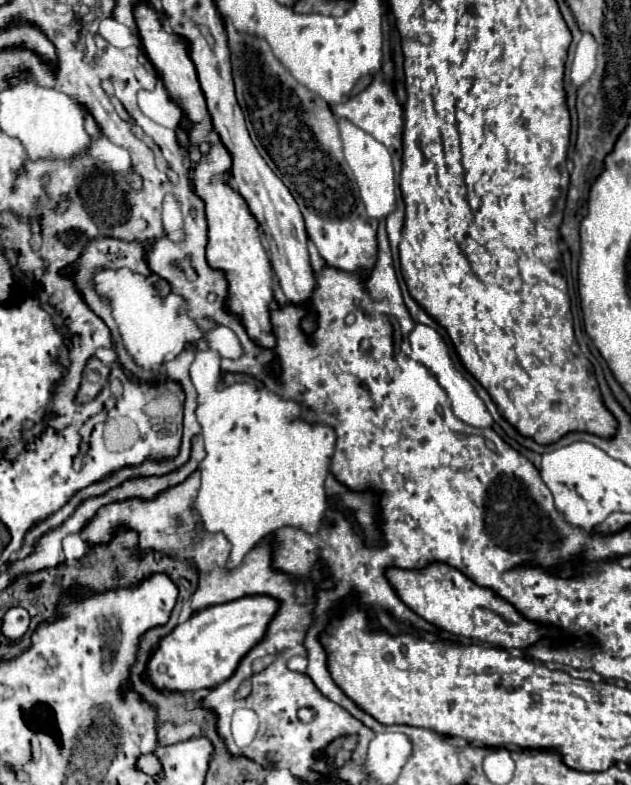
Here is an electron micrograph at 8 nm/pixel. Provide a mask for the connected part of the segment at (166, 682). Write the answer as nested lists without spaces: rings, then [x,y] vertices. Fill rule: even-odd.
[[[267,595],[241,597],[239,601],[211,605],[197,611],[197,615],[177,625],[167,637],[161,639],[159,649],[149,661],[149,679],[161,691],[197,691],[227,681],[239,667],[241,659],[265,637],[277,611],[279,601]]]

